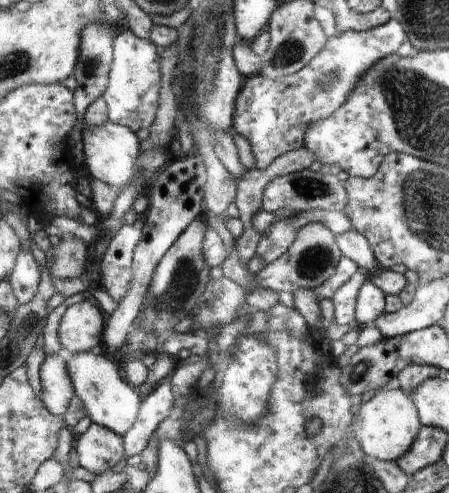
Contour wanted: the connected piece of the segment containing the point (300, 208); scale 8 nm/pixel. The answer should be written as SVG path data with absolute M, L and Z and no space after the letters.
M325 167L320 170L303 170L299 173L274 177L264 189L262 209L275 212L275 209L288 208L293 213L306 212L306 210L344 211L348 202L345 181L341 175L334 175Z

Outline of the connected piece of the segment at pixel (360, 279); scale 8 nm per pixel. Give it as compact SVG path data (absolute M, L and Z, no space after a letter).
M358 267L352 278L336 290L331 298L334 303L334 322L336 324L354 326L354 302L358 302L356 294L359 294L359 290L369 279L369 272Z

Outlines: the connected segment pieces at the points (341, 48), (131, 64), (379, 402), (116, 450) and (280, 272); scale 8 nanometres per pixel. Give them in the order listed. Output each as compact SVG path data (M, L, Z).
M392 18L386 24L367 31L347 30L344 34L327 37L324 48L304 68L294 74L274 78L274 80L264 78L264 75L260 74L245 78L238 99L235 131L250 142L252 154L254 154L254 167L261 171L266 170L281 154L304 147L308 126L314 122L323 121L339 109L354 92L362 78L366 76L367 71L378 61L396 52L406 36L404 26L396 18Z
M129 29L128 31L120 33L116 37L115 45L114 45L114 52L115 52L115 59L114 59L114 64L113 64L113 67L111 70L111 80L110 80L108 90L106 90L106 94L104 94L104 98L106 98L106 102L108 102L108 104L109 104L111 120L114 122L120 123L124 126L132 127L132 130L135 130L136 132L138 132L138 130L144 130L144 128L151 131L152 126L155 125L156 118L157 118L159 110L160 110L160 100L161 100L161 96L163 93L163 55L162 55L162 51L155 42L152 42L152 40L150 40L150 39L140 38L140 36L136 32Z
M401 388L380 389L371 399L356 406L356 409L356 422L353 423L351 434L356 445L359 445L367 456L396 462L410 452L412 445L418 440L423 423L418 420L418 408L414 408L412 400Z
M93 423L83 435L75 438L74 445L80 465L96 475L116 468L127 459L125 437L98 423Z
M312 222L300 229L294 242L282 256L256 273L254 282L260 288L268 288L277 293L280 291L292 293L299 288L316 290L336 272L340 260L342 260L342 251L338 245L338 237L323 224Z

